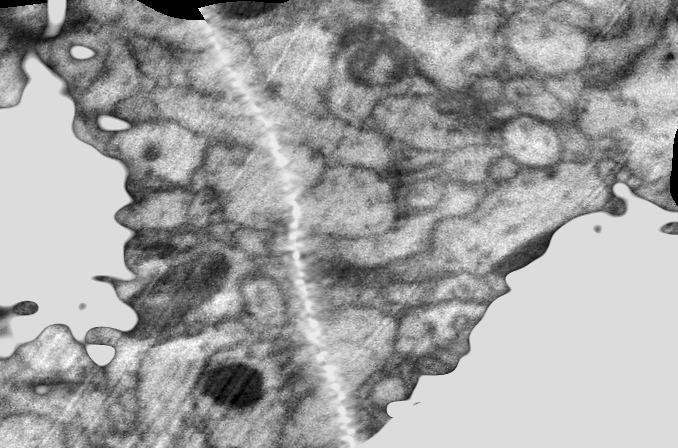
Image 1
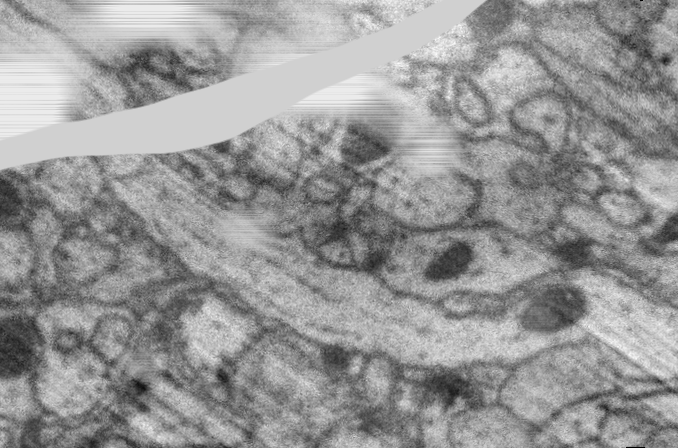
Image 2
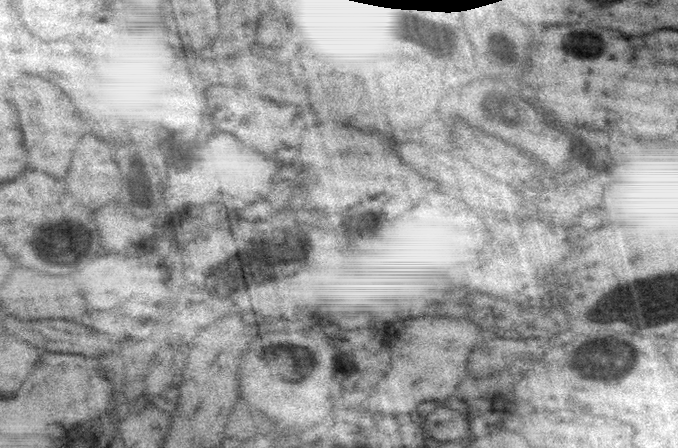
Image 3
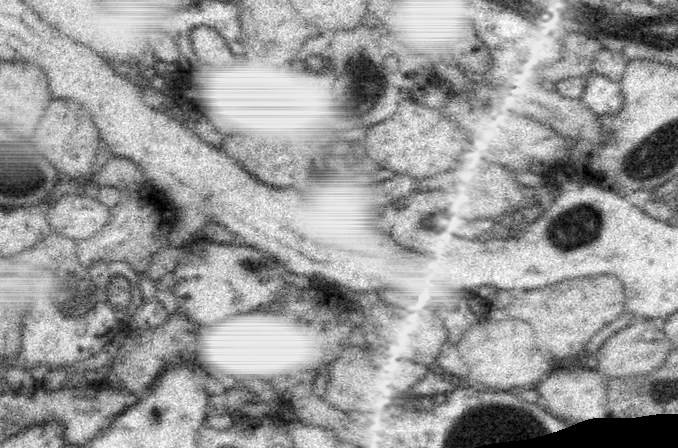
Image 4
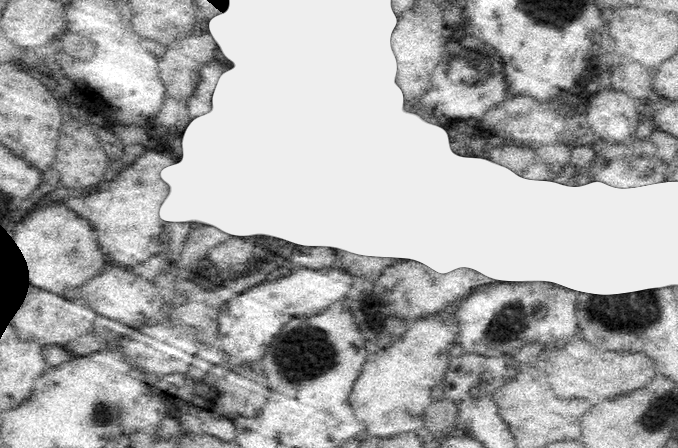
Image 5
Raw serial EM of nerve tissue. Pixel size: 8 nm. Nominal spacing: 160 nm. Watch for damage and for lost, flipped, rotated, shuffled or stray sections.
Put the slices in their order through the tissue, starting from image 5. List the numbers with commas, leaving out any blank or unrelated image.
5, 1, 3, 4, 2

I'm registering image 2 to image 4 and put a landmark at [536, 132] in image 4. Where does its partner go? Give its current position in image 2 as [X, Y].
[534, 218]

